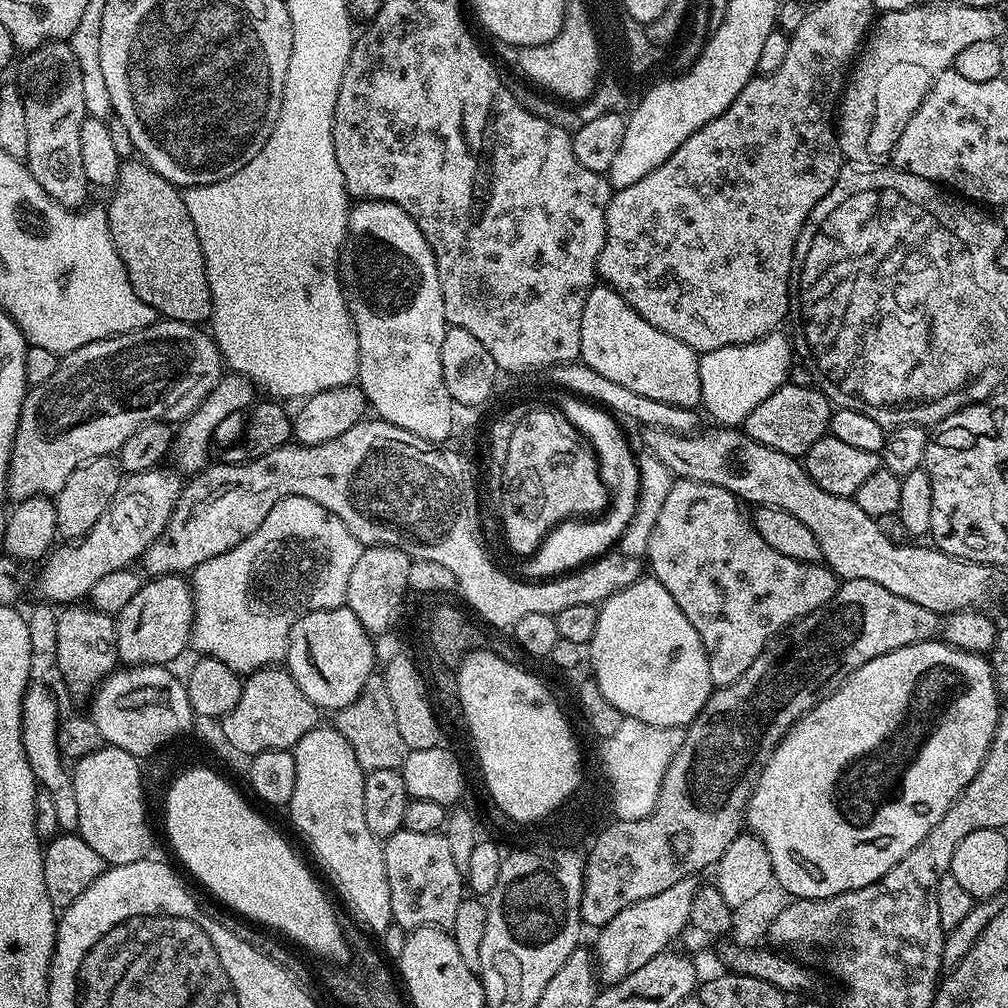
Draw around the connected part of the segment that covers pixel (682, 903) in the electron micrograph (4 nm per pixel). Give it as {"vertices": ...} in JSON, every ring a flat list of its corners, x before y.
{"vertices":[[692,878,674,882,670,890,662,890,662,894,654,894,654,898,642,898,642,902,634,902,634,906,626,906,626,910,618,910,610,922,603,924,595,933,594,947,599,983,607,986,622,982,626,974,634,974,634,970,646,966,646,962,665,951,671,945,668,943,683,928,689,927,690,902,694,902,697,887,697,881]]}

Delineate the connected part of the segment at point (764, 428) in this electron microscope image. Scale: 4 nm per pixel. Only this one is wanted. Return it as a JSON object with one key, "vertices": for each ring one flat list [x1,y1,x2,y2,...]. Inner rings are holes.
{"vertices":[[784,383,774,390,766,402,758,402,754,410,744,419,742,431,754,442,770,446,770,450,782,450,782,454,800,458,818,442,818,438,829,435,828,423,834,411,827,396,815,386,806,387]]}

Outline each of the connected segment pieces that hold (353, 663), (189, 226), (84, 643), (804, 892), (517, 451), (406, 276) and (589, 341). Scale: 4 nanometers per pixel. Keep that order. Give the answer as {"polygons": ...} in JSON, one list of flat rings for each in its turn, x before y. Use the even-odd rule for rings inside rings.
{"polygons":[[[347,606,305,612,294,622,288,639,286,667,298,682,298,690,318,710,339,710,350,706,377,671,373,637]],[[139,158,125,159,121,163,114,187,118,190,118,198,114,199,130,200,130,214,140,214,140,252,146,252,146,298,142,298,140,303,153,313,160,312,156,314,178,322,200,326,211,321,212,295,206,278,206,262,198,242,198,230,194,230,190,214,186,214,183,191]],[[76,602,71,606,64,606,59,609,60,617,56,620,56,668,60,671,60,676,64,679,64,688,73,696,76,700,87,701,89,697,95,693,96,689,99,688,100,684,104,680,105,676,111,674,118,664,118,657,116,655,116,622,115,619,109,613,98,610,92,607,91,603,88,602]],[[936,638,890,650,866,662,866,666,858,666,854,674,843,677,839,684,840,688,833,687,787,734,779,737,780,745,773,750,772,756,770,752,766,763,761,767,752,797,748,800,747,831,766,846,775,883,780,883,789,892,789,897,797,900,834,898,838,894,858,890,862,886,870,886,870,882,878,882,878,878,882,878,895,864,902,862,902,858,906,858,906,854,910,854,910,850,914,850,914,846,918,846,918,842,922,842,922,838,926,838,926,834,930,834,930,830,934,830,934,826,942,822,942,814,946,814,950,806,954,806,956,799,978,774,988,753,988,747,996,736,996,727,1002,711,1002,696,996,690,991,659,979,652,954,648]],[[536,406,510,434,498,501,509,550,527,558,559,524,603,513,610,503,610,489,600,476,595,453,571,422,555,407]],[[361,199,351,205,348,213,348,239,340,249,338,261,340,269,340,284,344,287,344,301,350,310,350,318,354,322,354,330,358,334,358,350,360,351,360,374,358,387,364,392,364,399,370,405,379,419,390,422,394,426,402,426,402,430,410,430,410,434,418,434,418,438,433,442,443,442,448,433,448,395,446,395,446,382,442,378,442,338,449,328,448,319,442,306,442,290,438,282,438,266,432,253,430,242,418,230,414,218,389,200]],[[597,283,588,291,586,306,582,306,582,346,580,360,590,370,598,370,602,378,642,394,642,398,654,398,654,402,666,402,670,406,696,408,700,404,700,356,686,342,662,334,642,314,638,314,607,284]]]}

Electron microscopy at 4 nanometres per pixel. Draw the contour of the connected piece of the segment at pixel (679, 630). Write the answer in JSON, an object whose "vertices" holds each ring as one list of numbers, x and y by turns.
{"vertices":[[655,578,635,580,599,605,586,660,592,663,590,676,602,690,602,698,624,717,641,719,650,726,683,728,691,724,714,690,698,630,678,610,670,590]]}

